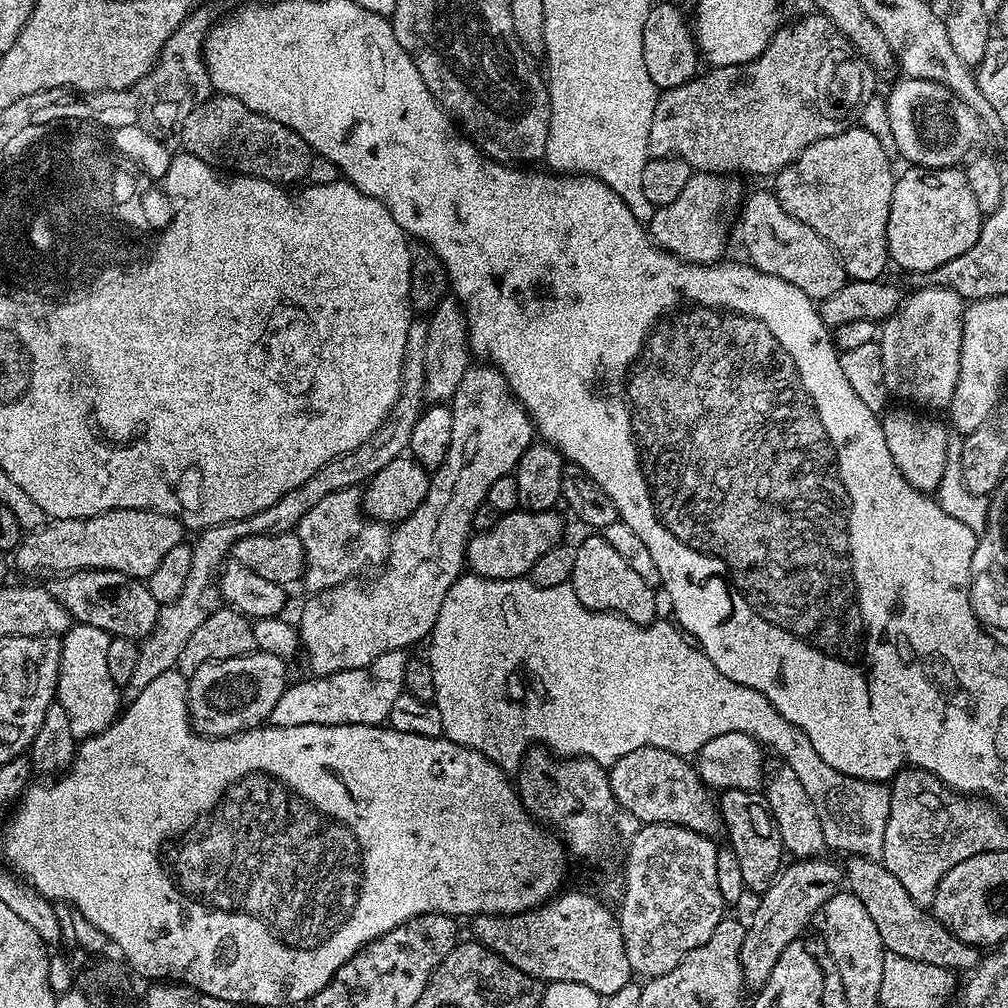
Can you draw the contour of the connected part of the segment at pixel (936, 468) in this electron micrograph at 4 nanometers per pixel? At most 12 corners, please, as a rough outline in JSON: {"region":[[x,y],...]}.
{"region":[[910,408],[881,417],[886,446],[920,492],[939,489],[950,437]]}

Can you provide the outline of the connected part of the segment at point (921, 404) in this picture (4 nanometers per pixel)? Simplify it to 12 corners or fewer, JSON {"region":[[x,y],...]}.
{"region":[[917,288],[878,332],[889,397],[932,414],[960,377],[965,299]]}

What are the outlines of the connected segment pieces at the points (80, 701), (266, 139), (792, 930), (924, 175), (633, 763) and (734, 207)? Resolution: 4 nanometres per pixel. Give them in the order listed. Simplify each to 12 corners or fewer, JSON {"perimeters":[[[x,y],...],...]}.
{"perimeters":[[[73,623],[60,640],[56,700],[77,742],[122,711],[112,637]],[[209,96],[180,131],[211,168],[303,181],[314,155],[290,126]],[[793,859],[759,893],[742,938],[759,990],[842,888],[842,868]],[[905,167],[886,226],[891,263],[932,271],[978,241],[959,167]],[[658,746],[608,768],[641,825],[724,832],[695,763]],[[693,171],[646,231],[688,264],[714,264],[746,188]]]}

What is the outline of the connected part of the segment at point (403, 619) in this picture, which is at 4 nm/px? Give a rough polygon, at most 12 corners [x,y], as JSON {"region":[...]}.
{"region":[[469,366],[446,462],[369,584],[308,596],[312,676],[431,637],[474,510],[533,443],[503,374]]}

